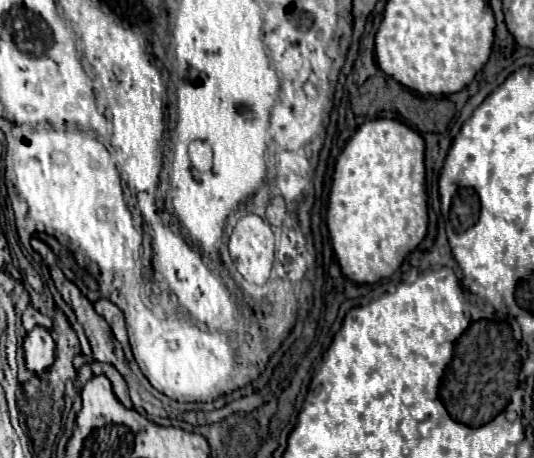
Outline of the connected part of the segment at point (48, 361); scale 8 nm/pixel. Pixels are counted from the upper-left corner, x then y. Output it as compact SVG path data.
M36 326L28 336L24 338L24 356L26 356L26 368L40 374L48 370L54 364L54 340L50 332L42 326Z

